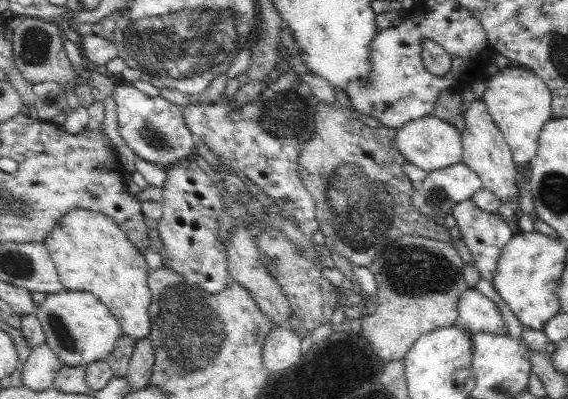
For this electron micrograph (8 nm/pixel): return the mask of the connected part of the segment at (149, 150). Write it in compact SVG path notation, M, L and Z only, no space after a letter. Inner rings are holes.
M127 85L115 86L111 96L117 104L119 133L138 157L164 169L173 163L191 160L195 153L195 137L183 122L180 103L169 103L163 96L151 98Z

